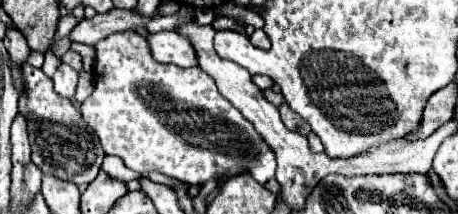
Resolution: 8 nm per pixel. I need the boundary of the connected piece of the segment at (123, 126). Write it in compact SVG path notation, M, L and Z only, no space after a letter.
M135 31L111 33L111 37L95 43L95 51L95 89L81 103L81 115L97 133L107 155L121 157L133 171L157 171L189 185L207 183L213 175L223 175L227 179L235 173L251 173L261 185L275 177L275 153L255 127L217 91L215 81L199 67L181 69L157 63L147 49L147 41Z

